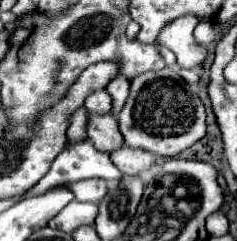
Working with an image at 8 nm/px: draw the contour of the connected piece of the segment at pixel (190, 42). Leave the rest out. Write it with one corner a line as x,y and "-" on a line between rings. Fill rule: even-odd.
183,16
167,24
159,34
157,44
169,48
179,62
179,68
201,68
207,58
207,48
199,46
193,38
193,30
199,24
195,16

